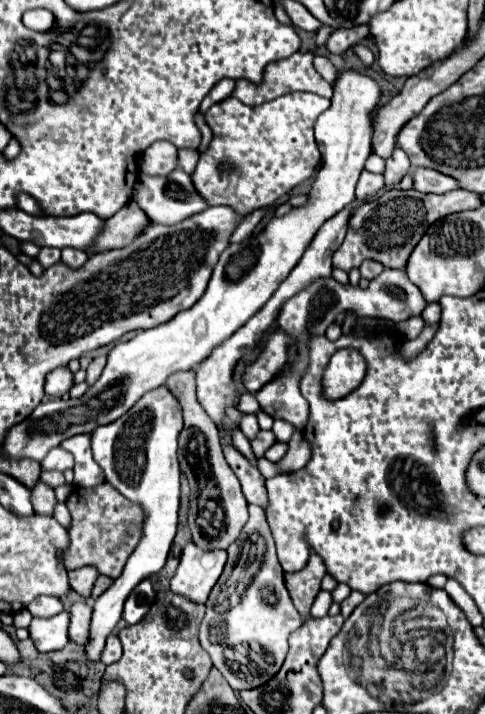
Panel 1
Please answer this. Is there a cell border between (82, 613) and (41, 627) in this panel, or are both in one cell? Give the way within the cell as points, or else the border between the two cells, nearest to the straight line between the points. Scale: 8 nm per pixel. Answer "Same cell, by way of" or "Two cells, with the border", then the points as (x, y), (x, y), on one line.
Two cells, with the border (67, 609), (70, 615), (68, 634), (71, 643)

